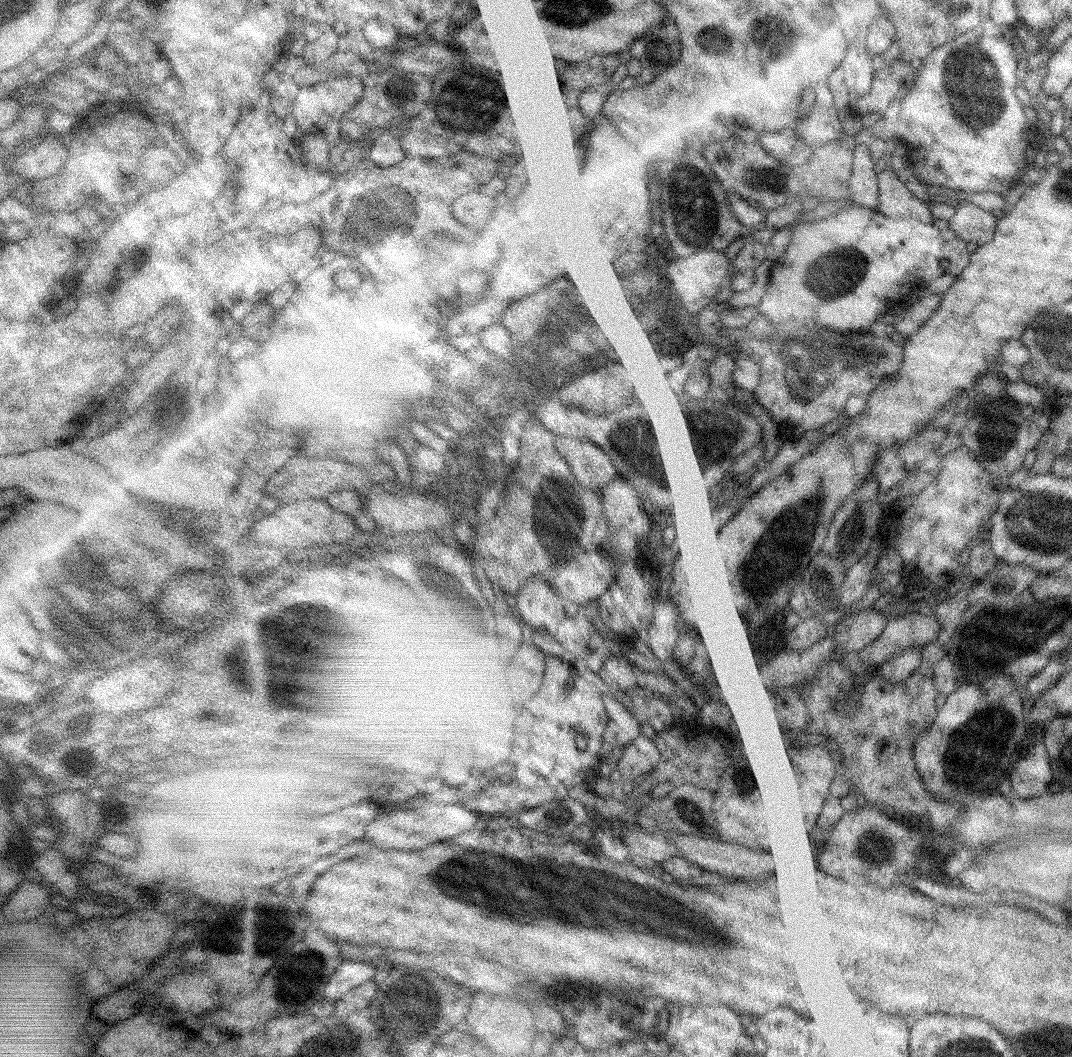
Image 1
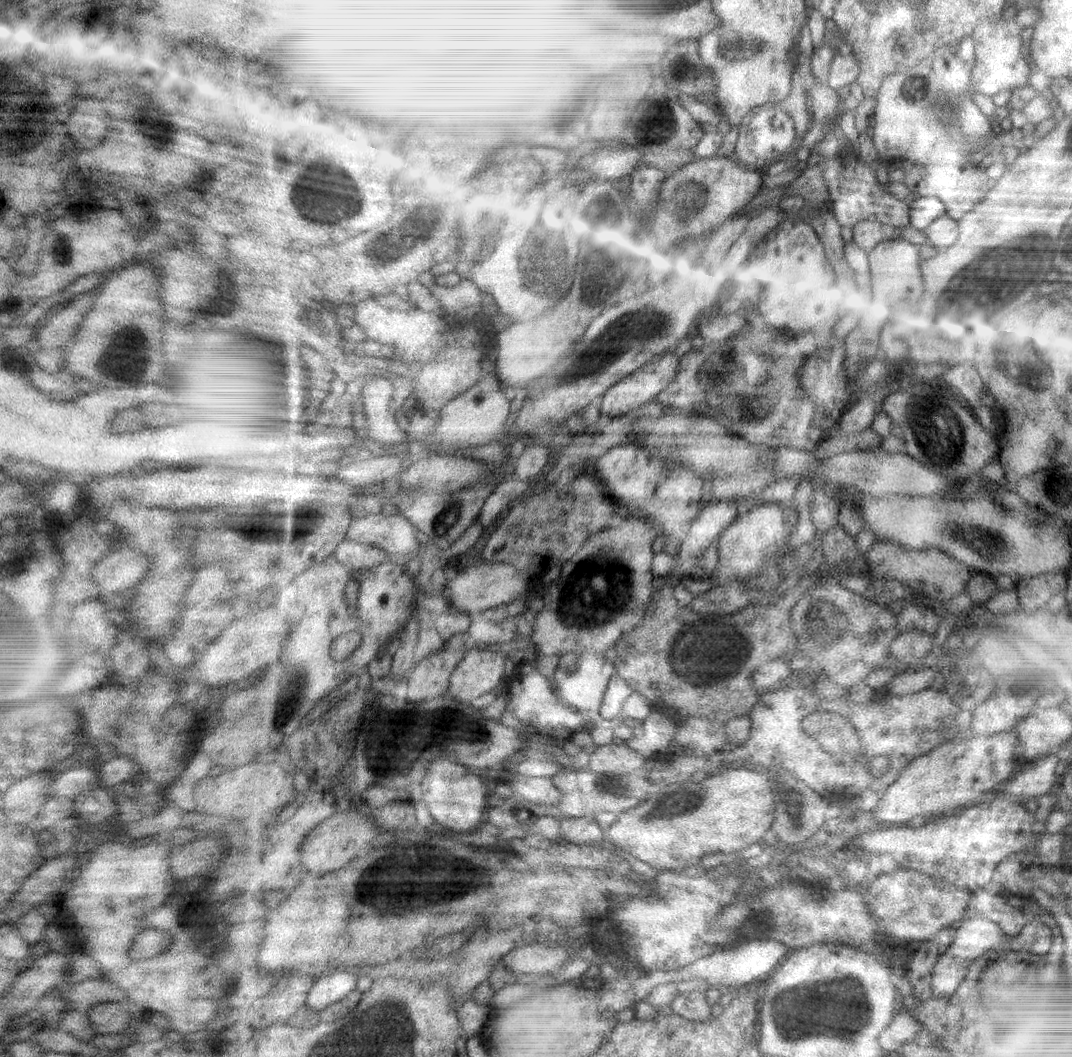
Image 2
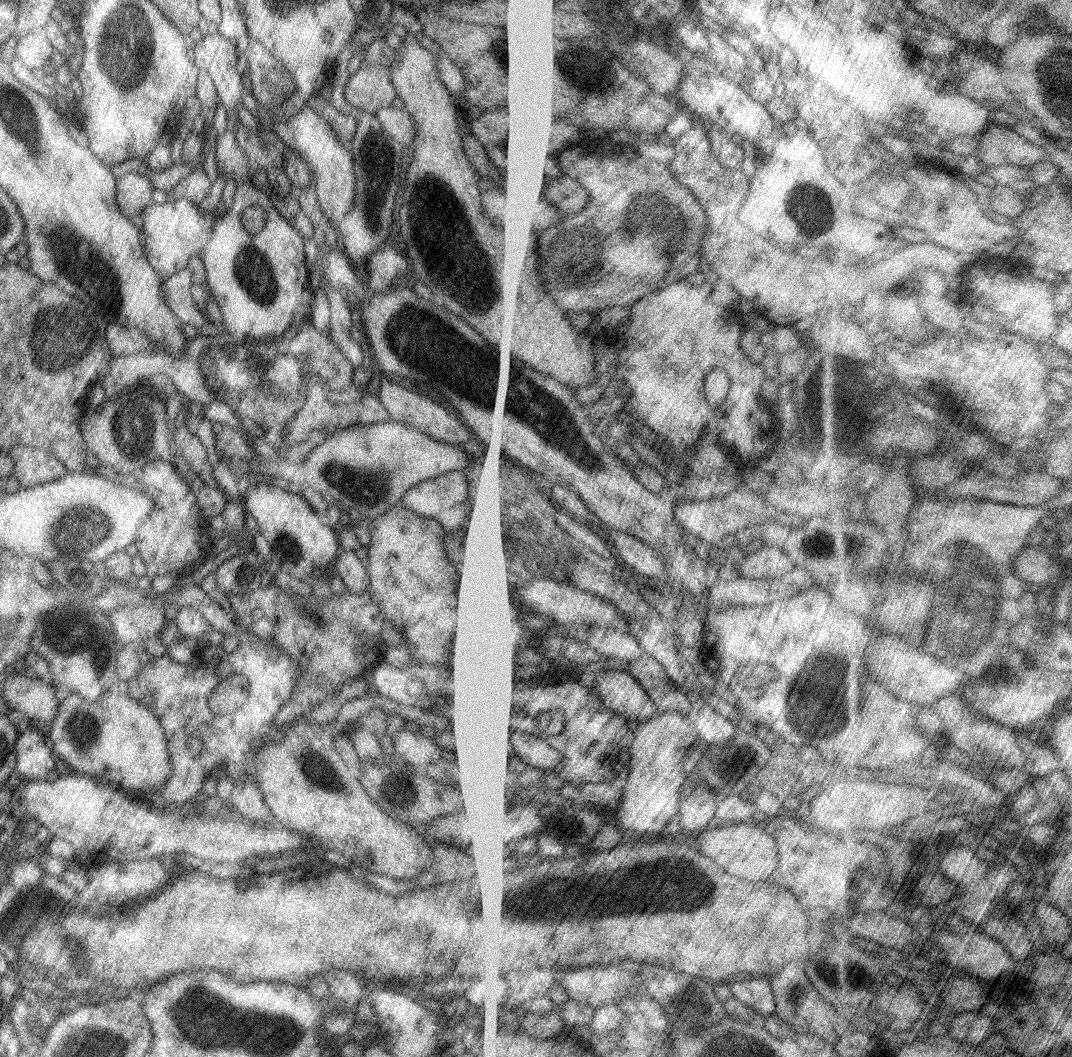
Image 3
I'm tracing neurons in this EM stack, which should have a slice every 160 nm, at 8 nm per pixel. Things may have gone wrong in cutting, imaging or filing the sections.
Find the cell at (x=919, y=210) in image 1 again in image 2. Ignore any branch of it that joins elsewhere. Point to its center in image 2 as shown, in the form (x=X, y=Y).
(x=868, y=233)

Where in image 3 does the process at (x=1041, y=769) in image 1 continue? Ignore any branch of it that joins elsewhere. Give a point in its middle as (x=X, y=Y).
(x=30, y=760)

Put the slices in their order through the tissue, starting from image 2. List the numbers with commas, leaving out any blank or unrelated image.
2, 3, 1

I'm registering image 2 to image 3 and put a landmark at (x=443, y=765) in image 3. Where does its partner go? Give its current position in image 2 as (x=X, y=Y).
(x=590, y=764)

